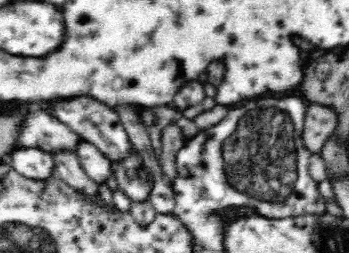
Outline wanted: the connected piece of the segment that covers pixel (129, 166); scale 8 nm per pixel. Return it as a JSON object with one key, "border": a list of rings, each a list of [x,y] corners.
{"border":[[[131,148],[129,154],[117,162],[110,161],[111,172],[116,174],[117,188],[131,200],[131,202],[150,201],[153,188],[153,173],[146,169],[140,154]]]}

